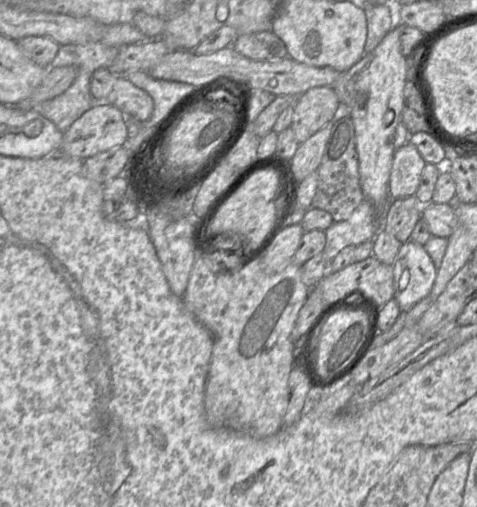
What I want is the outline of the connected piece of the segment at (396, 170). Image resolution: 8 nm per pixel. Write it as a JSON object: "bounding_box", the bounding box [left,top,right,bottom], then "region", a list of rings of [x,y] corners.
{"bounding_box":[389,143,425,200],"region":[[[411,143],[395,151],[389,179],[389,195],[392,200],[415,195],[425,165],[419,151]]]}

